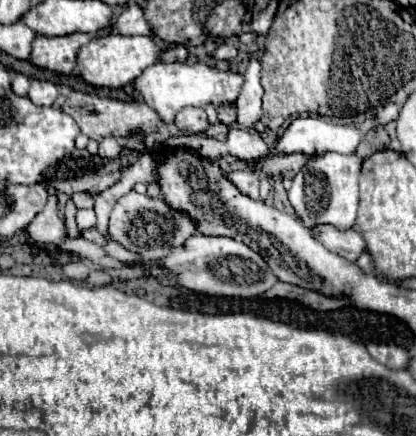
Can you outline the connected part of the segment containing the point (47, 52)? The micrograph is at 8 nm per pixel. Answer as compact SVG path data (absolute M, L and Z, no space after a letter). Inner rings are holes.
M102 28L94 34L70 34L62 38L36 36L30 62L58 74L70 74L76 70L76 58L78 58L80 46L86 46L90 40L104 38L108 34L110 30Z

